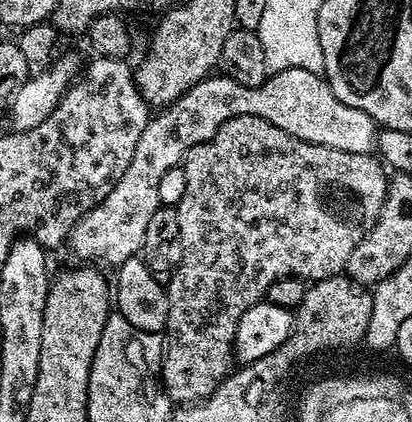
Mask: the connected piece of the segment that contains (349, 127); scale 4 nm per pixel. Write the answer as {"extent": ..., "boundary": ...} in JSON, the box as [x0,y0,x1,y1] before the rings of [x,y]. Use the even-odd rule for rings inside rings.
{"extent":[69,69,377,267],"boundary":[[[300,69],[271,73],[267,81],[257,87],[245,87],[231,77],[209,75],[185,91],[181,99],[156,113],[159,114],[156,117],[154,114],[145,131],[141,131],[137,151],[133,151],[125,175],[117,179],[106,199],[90,209],[71,229],[69,246],[80,257],[80,262],[118,267],[136,256],[142,250],[149,218],[159,209],[157,187],[165,171],[180,168],[187,159],[187,152],[213,139],[213,135],[237,115],[260,117],[297,139],[337,147],[337,151],[371,153],[377,145],[377,126],[373,118],[365,115],[365,111],[357,111],[357,107],[349,107],[349,103],[341,103],[320,74]]]}

